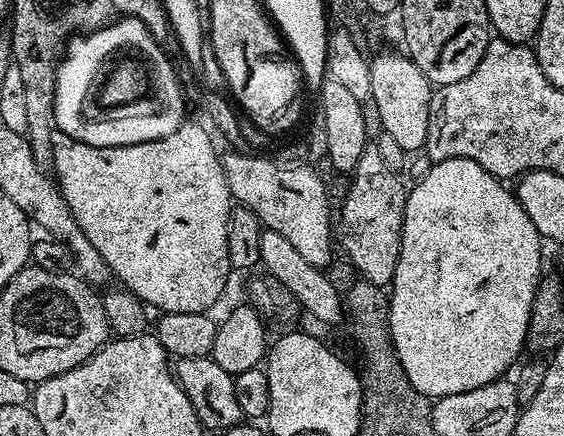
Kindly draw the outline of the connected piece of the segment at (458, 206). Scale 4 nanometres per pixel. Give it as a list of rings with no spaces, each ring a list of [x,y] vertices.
[[[448,158],[447,160],[439,160],[429,165],[431,168],[423,174],[418,180],[418,185],[415,188],[409,189],[406,205],[404,206],[404,226],[402,227],[402,245],[400,246],[400,258],[396,262],[396,270],[394,278],[389,285],[388,293],[390,299],[390,328],[392,342],[395,344],[396,354],[400,358],[400,366],[404,366],[404,374],[408,374],[408,382],[412,382],[412,386],[416,386],[416,390],[420,390],[427,398],[437,398],[439,396],[447,396],[448,394],[464,394],[464,390],[476,390],[476,386],[488,386],[488,382],[493,380],[503,379],[507,375],[506,372],[510,367],[515,367],[514,359],[526,348],[526,331],[530,325],[530,311],[532,310],[532,302],[534,295],[538,289],[538,282],[543,275],[542,269],[542,244],[544,245],[543,237],[539,236],[536,226],[532,226],[532,218],[528,218],[528,214],[524,214],[524,206],[520,206],[517,195],[513,191],[510,192],[505,183],[499,180],[497,176],[488,174],[488,170],[484,170],[484,166],[480,166],[477,160],[469,160],[468,158]]]

